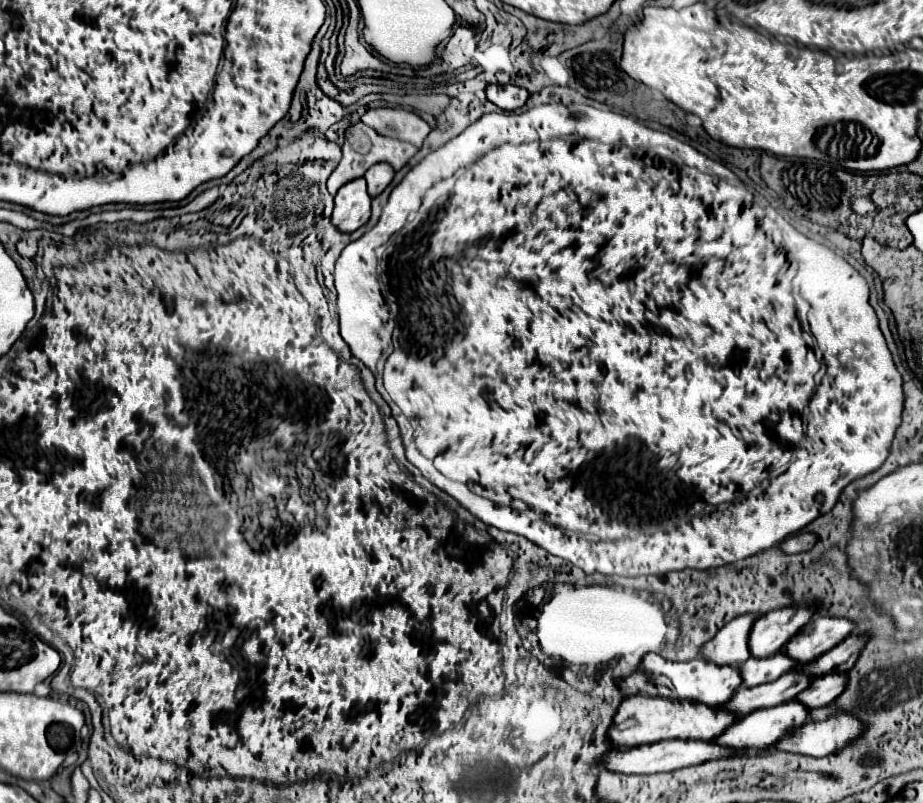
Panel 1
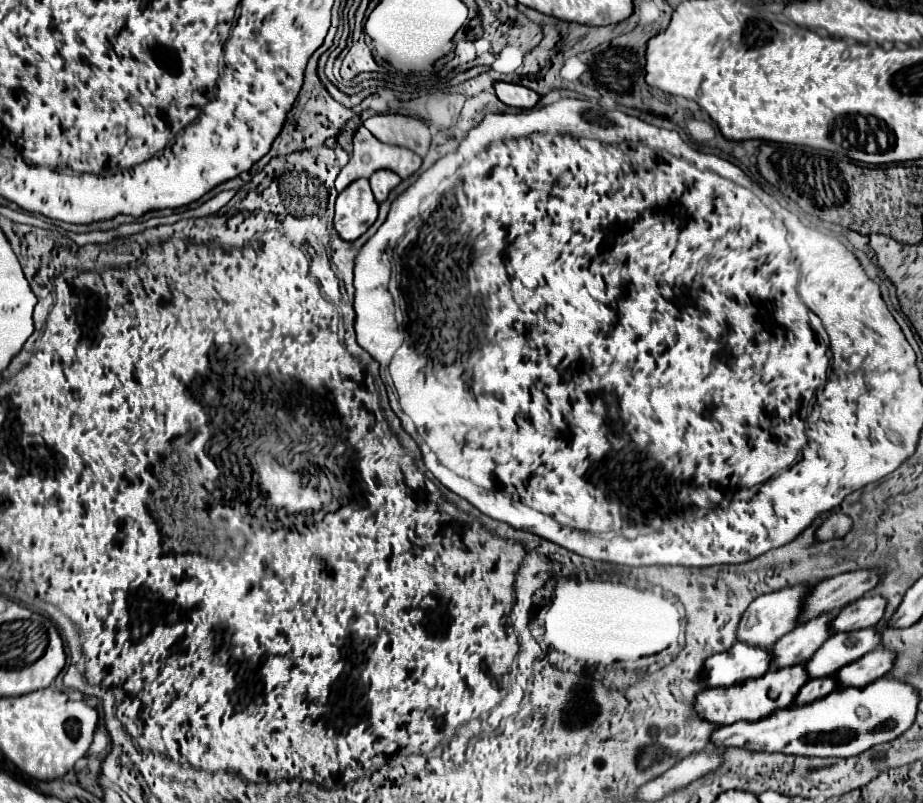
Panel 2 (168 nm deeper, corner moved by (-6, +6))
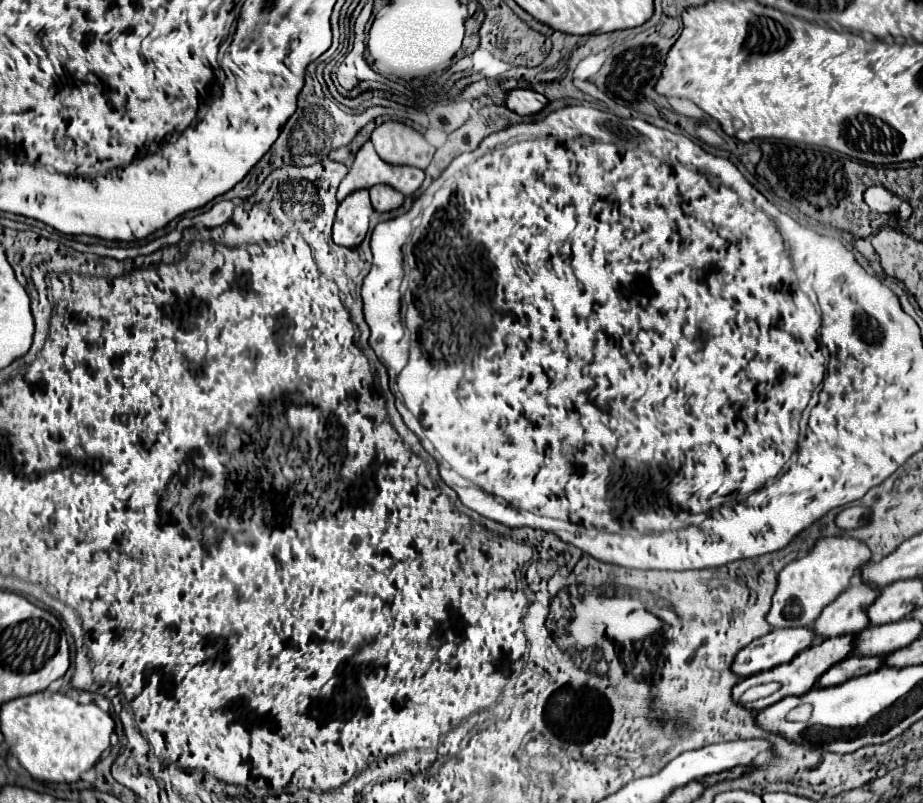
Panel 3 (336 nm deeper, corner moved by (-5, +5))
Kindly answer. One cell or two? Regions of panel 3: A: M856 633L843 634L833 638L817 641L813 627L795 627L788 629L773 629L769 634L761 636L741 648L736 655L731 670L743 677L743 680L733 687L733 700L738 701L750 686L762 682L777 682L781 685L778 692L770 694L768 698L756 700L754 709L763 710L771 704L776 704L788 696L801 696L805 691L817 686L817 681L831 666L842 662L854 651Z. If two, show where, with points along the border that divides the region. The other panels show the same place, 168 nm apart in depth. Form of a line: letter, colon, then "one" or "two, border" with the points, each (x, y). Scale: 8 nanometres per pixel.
A: two, border (816, 641), (785, 663), (779, 663), (770, 669), (765, 669), (743, 678)

